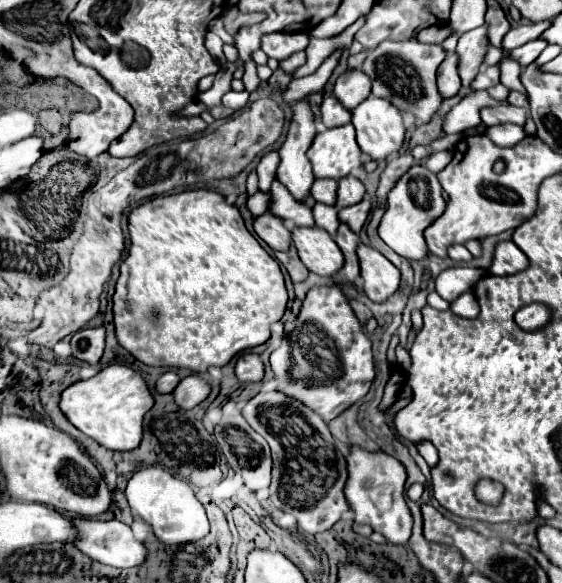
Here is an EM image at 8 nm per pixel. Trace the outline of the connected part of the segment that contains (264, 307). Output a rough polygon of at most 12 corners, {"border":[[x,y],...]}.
{"border":[[212,190],[148,200],[116,338],[204,372],[264,344],[278,262]]}

